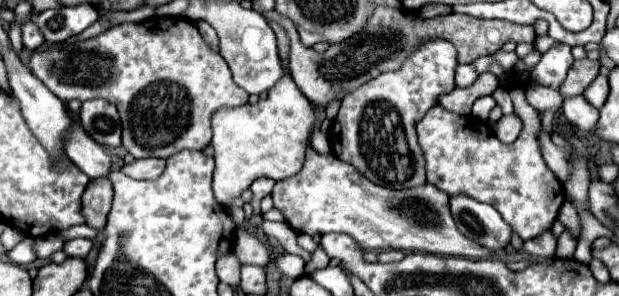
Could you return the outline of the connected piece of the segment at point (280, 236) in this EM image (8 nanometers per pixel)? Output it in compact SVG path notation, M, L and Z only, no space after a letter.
M264 220L262 229L268 237L275 237L285 252L297 254L304 257L304 259L310 259L310 253L306 253L306 250L298 245L297 234L287 223L268 223L268 220Z

